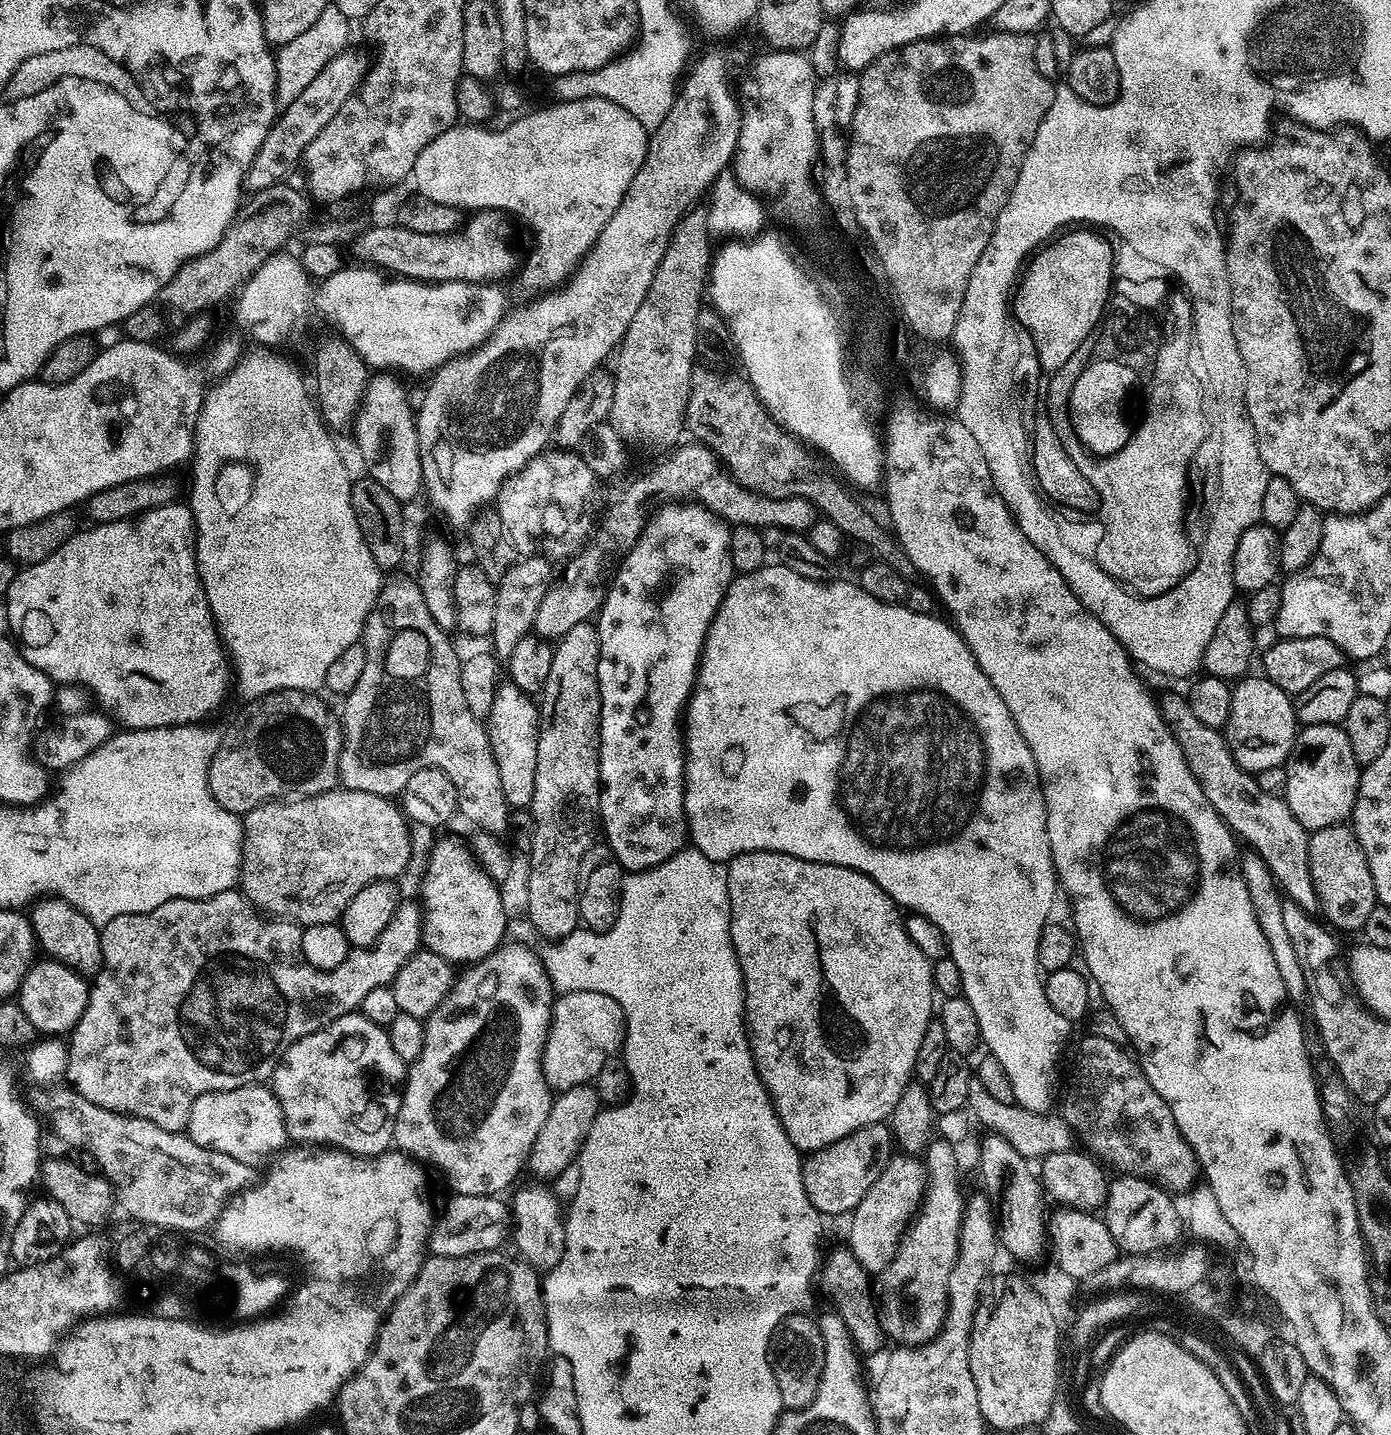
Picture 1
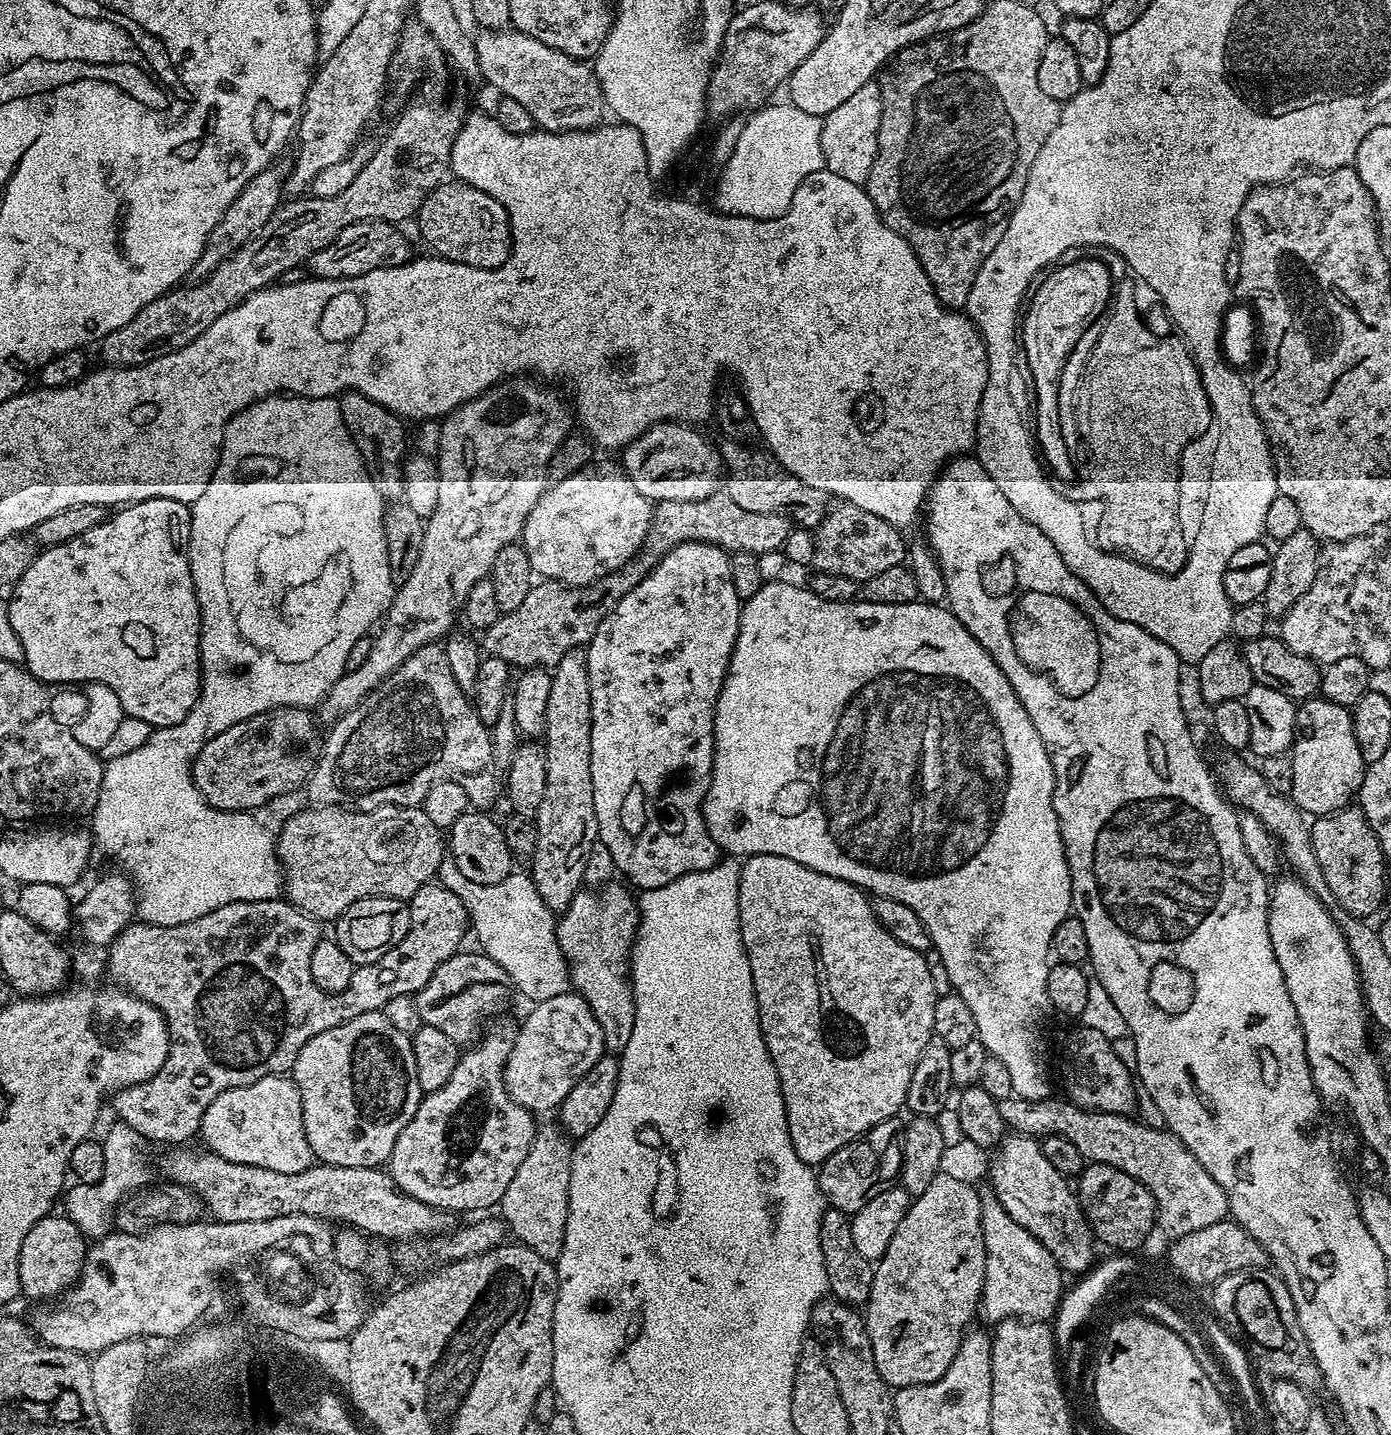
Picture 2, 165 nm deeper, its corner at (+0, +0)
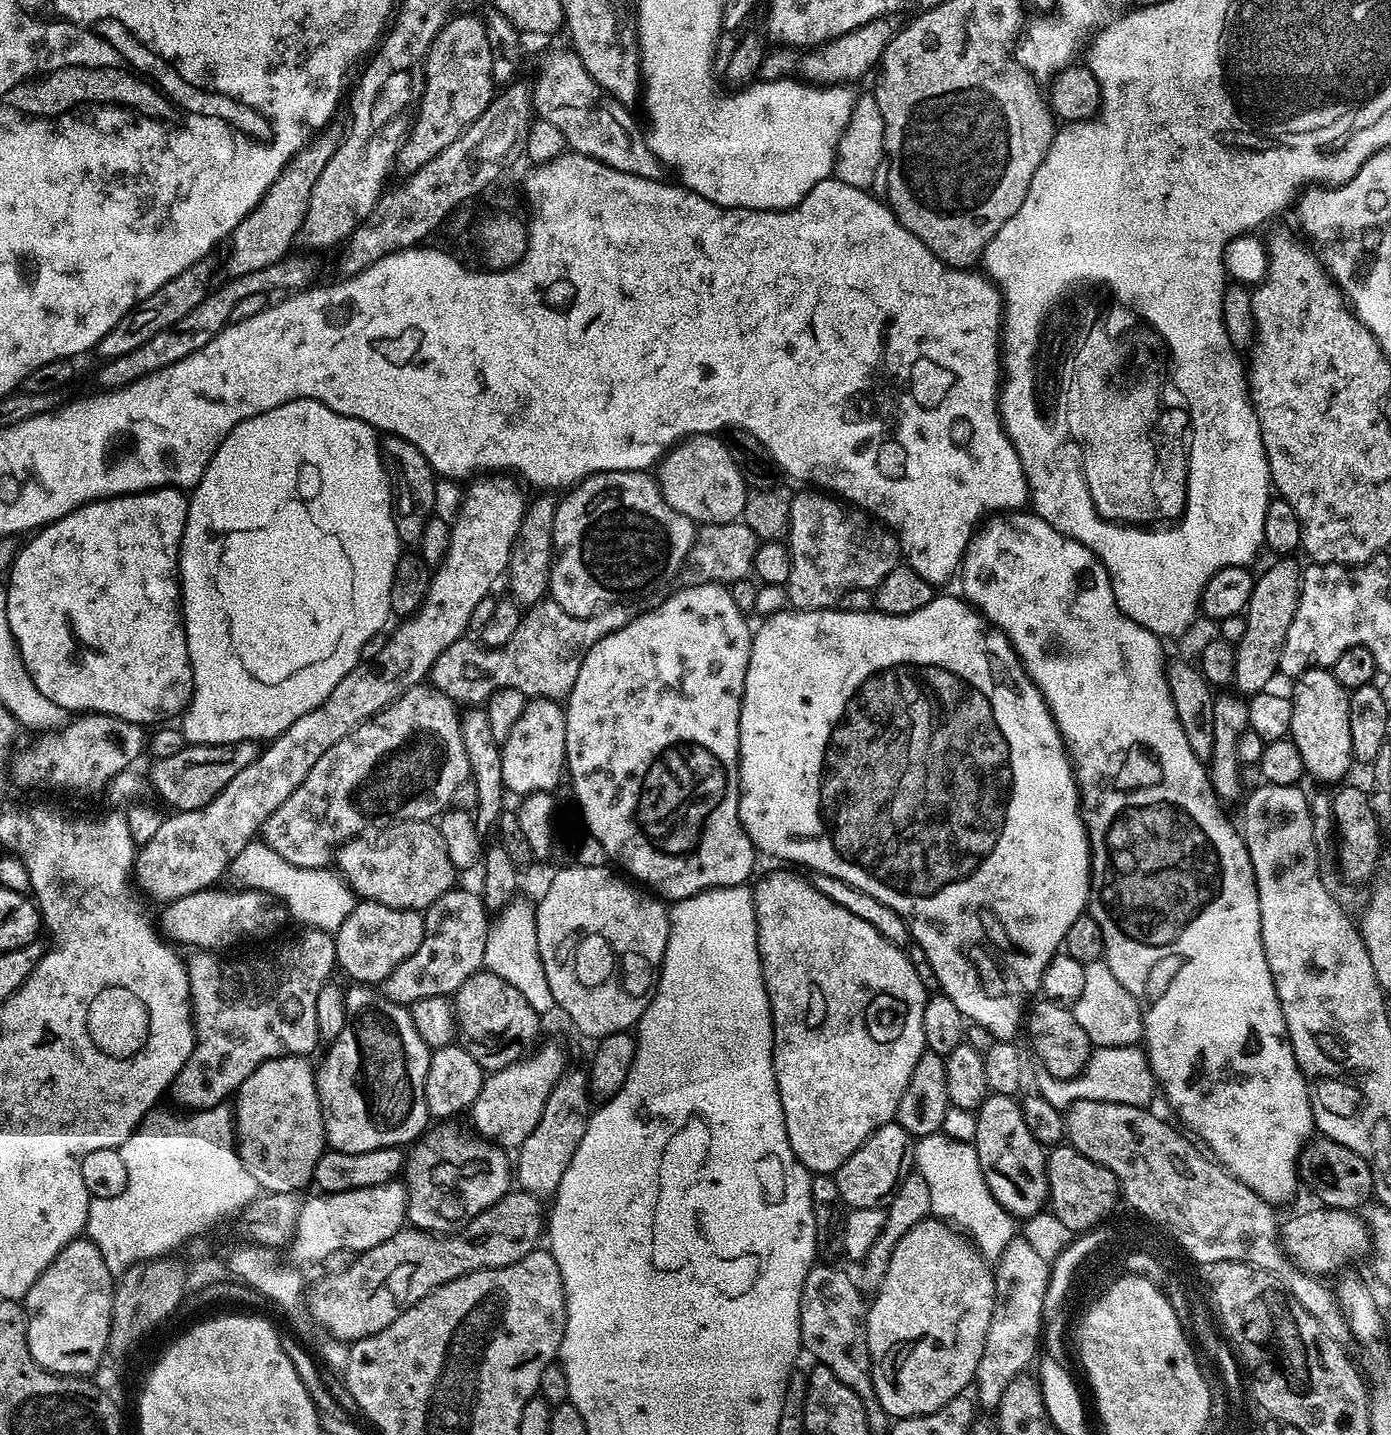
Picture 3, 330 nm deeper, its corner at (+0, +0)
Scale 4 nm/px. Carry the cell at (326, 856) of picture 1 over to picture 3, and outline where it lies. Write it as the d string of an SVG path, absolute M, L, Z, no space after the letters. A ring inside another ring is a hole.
M401 820L387 825L373 840L353 838L343 846L337 847L334 856L340 865L338 871L345 884L364 900L373 900L382 906L391 908L410 908L427 910L442 894L451 892L457 887L458 870L450 862L450 854L446 854L446 842L442 842L442 834L435 823L426 820Z

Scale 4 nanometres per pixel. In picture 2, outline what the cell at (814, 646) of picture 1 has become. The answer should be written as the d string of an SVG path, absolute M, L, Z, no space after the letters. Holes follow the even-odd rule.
M772 579L765 582L758 590L758 594L754 594L754 598L743 601L740 610L740 633L732 651L730 666L714 714L712 781L704 799L704 821L710 838L714 838L717 848L729 857L747 858L757 856L757 854L778 854L782 858L794 858L794 862L802 862L802 866L806 866L810 870L830 874L830 878L842 878L846 882L856 885L857 888L864 889L865 893L871 894L873 897L894 898L894 902L903 902L906 906L910 906L910 910L914 910L914 914L918 914L918 918L922 918L922 922L932 939L932 947L938 950L938 954L942 954L942 962L946 965L947 972L950 973L950 982L955 995L960 996L962 1002L966 1002L966 1006L970 1006L976 1023L976 1035L980 1043L983 1044L984 1051L988 1055L998 1058L998 1062L1002 1062L1002 1066L1006 1066L1006 1071L1010 1074L1012 1091L1015 1095L1022 1097L1023 1100L1047 1100L1053 1095L1052 1080L1048 1077L1048 1040L1044 1037L1044 1027L1048 1024L1048 1016L1050 1017L1046 978L1050 967L1054 930L1058 930L1058 922L1062 922L1073 911L1072 879L1070 878L1068 859L1060 833L1058 814L1052 805L1055 789L1054 766L1050 762L1050 754L1046 750L1038 730L1034 730L1034 722L1030 722L1030 714L1026 714L1022 702L1018 702L1018 694L1014 694L1010 682L1006 682L1006 674L1002 674L1002 670L998 670L994 658L990 658L990 654L986 654L986 650L982 650L982 646L974 638L974 634L970 634L970 630L966 630L966 626L962 626L962 622L958 622L958 618L947 607L923 602L903 604L902 606L882 606L863 598L857 598L851 602L826 602L826 598L818 598L818 594L814 594L806 586L800 585L799 588L798 585L787 584L784 580Z

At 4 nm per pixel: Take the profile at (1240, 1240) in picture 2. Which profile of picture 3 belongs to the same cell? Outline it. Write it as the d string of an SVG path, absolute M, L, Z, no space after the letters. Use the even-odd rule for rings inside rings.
M1315 1206L1309 1212L1300 1212L1288 1221L1281 1223L1278 1228L1278 1241L1285 1256L1296 1265L1297 1270L1306 1276L1317 1278L1327 1277L1327 1272L1332 1272L1340 1267L1351 1256L1360 1256L1369 1251L1369 1233L1366 1225L1360 1220L1355 1211L1346 1208L1325 1208Z

